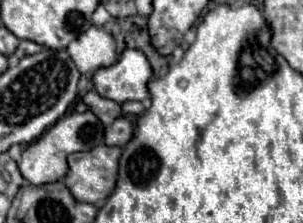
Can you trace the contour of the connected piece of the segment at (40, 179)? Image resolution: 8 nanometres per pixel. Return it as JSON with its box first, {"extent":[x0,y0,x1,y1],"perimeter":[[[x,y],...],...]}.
{"extent":[19,110,105,186],"perimeter":[[[87,110],[83,114],[77,114],[77,112],[67,114],[67,116],[59,118],[59,122],[55,122],[51,128],[47,128],[35,142],[31,142],[25,148],[19,170],[21,170],[23,178],[33,186],[57,182],[69,172],[67,156],[75,154],[75,152],[87,152],[87,150],[103,144],[103,136],[105,136],[105,126],[91,110]]]}

